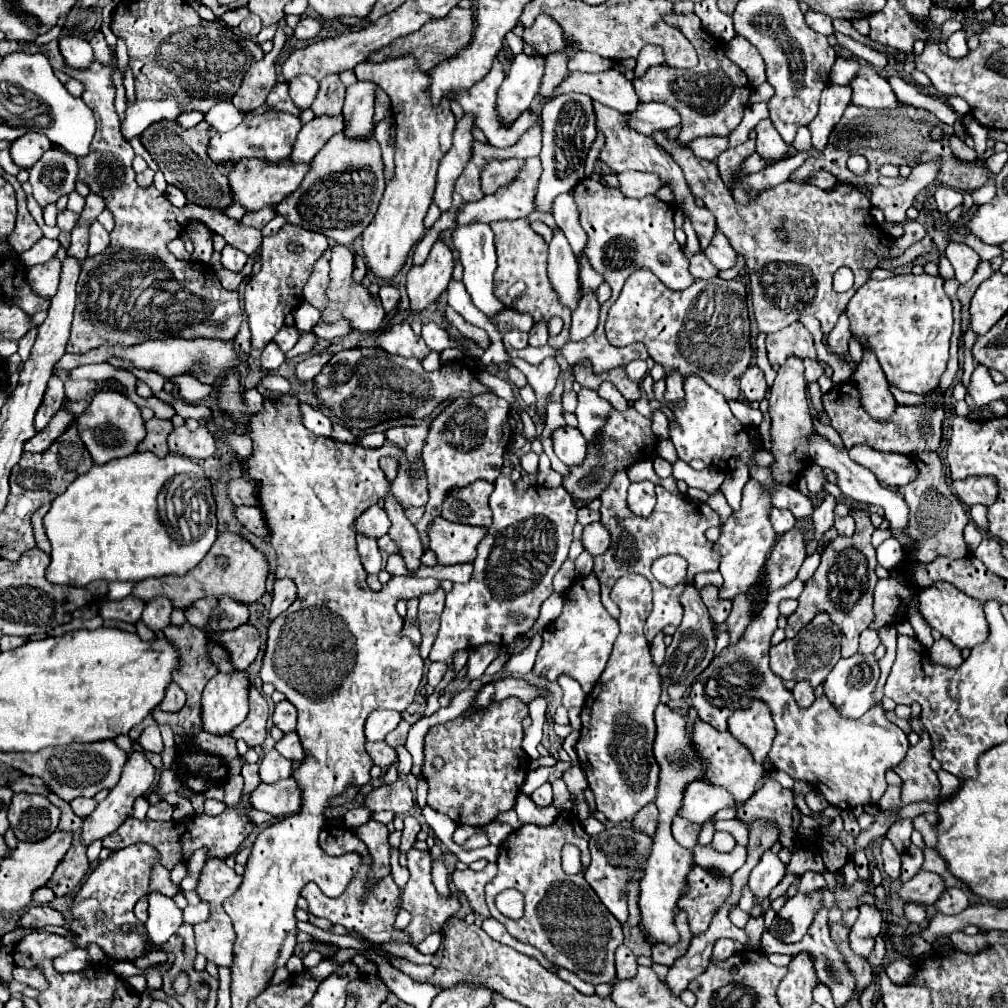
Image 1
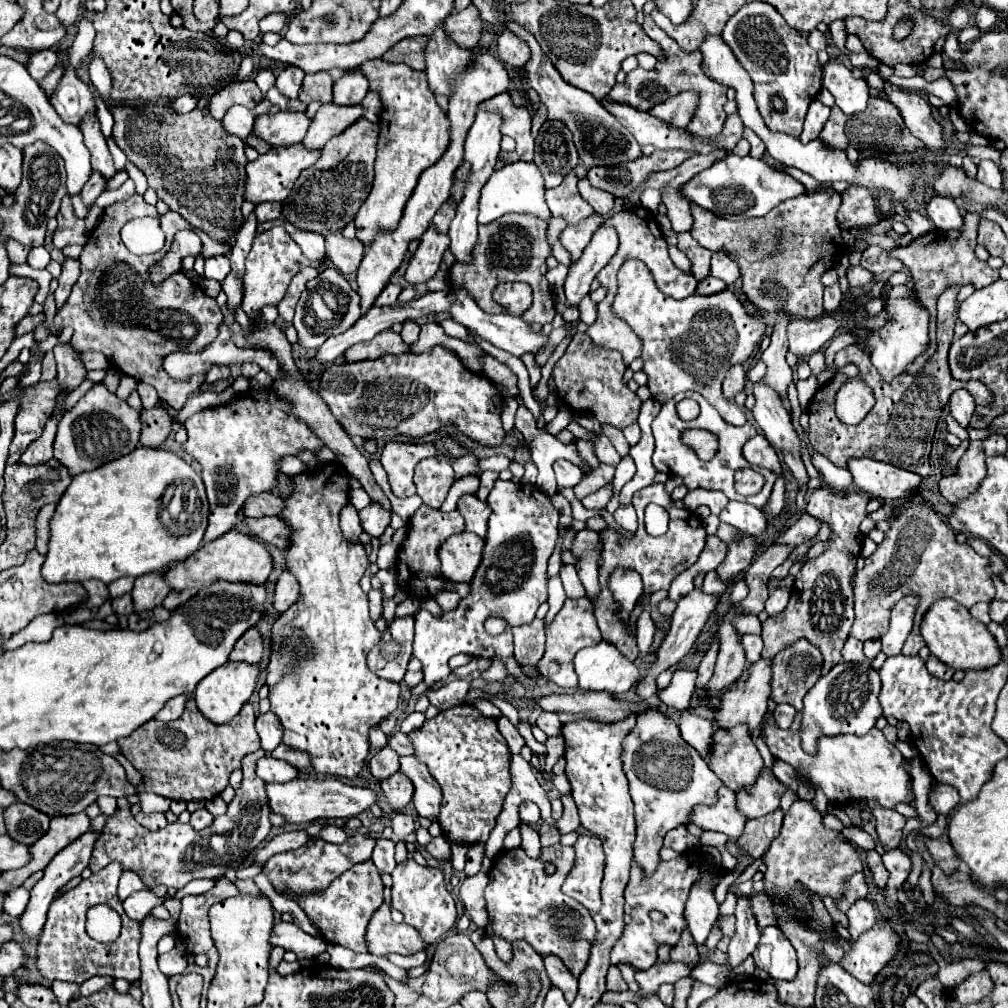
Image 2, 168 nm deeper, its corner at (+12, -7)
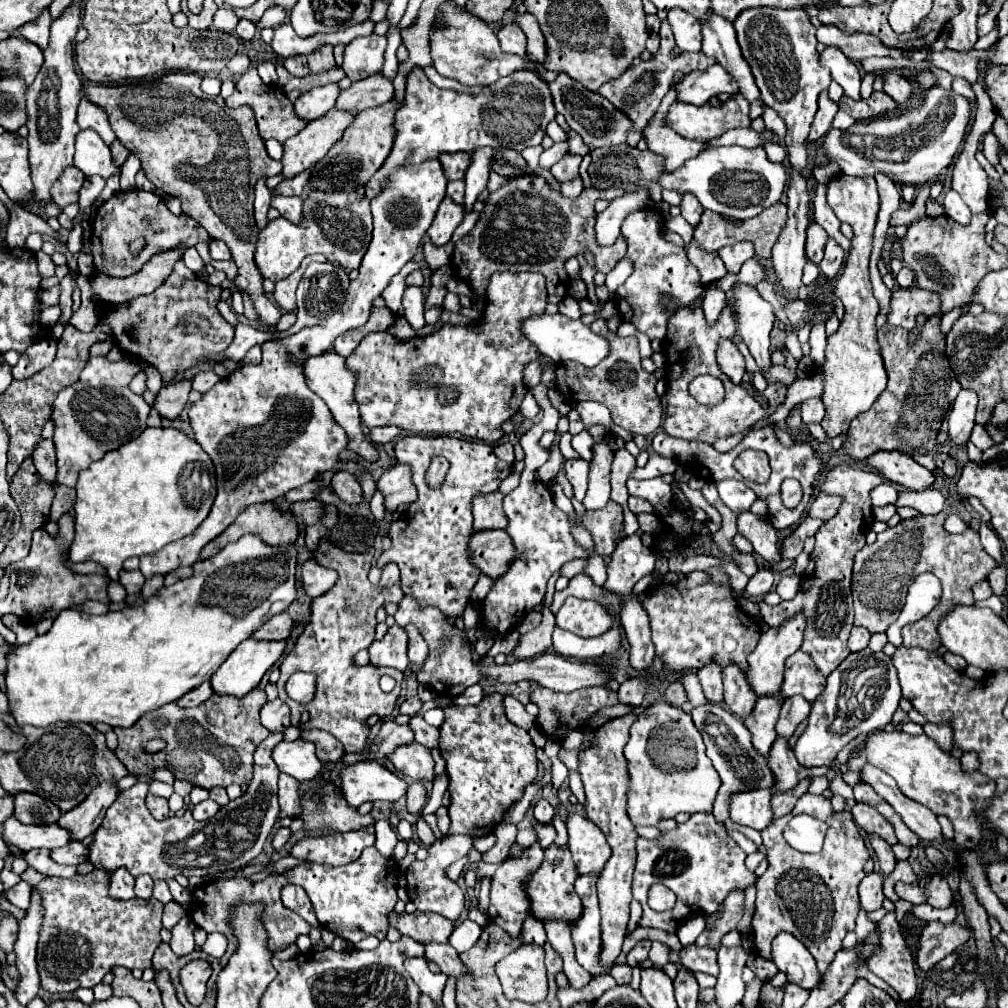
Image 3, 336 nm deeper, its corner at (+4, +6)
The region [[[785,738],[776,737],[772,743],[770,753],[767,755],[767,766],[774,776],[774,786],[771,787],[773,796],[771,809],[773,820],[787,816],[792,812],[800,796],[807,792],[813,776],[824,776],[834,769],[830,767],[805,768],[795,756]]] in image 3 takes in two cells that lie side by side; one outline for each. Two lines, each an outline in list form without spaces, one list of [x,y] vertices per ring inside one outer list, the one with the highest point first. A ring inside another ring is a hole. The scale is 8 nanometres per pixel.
[[[776,737],[770,753],[767,755],[767,766],[774,776],[774,786],[771,787],[773,793],[788,792],[805,778],[824,776],[835,768],[834,765],[830,765],[830,767],[803,767],[798,763],[795,751],[790,749],[788,743],[785,738]]]
[[[805,778],[792,787],[792,790],[783,793],[773,793],[771,799],[771,809],[773,813],[773,820],[778,820],[780,817],[787,816],[792,812],[796,802],[800,796],[807,792],[811,778]]]

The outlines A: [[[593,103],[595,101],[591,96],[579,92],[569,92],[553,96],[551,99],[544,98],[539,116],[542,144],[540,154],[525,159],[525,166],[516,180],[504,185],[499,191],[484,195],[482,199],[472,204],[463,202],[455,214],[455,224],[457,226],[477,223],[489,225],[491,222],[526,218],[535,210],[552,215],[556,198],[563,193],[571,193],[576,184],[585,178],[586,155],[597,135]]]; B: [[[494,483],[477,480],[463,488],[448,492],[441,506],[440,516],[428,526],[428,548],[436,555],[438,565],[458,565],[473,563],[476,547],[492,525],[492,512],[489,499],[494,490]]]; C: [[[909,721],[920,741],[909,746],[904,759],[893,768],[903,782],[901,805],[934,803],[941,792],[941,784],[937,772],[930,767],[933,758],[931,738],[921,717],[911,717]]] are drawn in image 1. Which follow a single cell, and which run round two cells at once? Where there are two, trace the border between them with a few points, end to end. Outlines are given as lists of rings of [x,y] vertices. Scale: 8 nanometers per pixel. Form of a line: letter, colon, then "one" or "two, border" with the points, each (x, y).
A: two, border (539, 155), (541, 172), (533, 198), (535, 209)
B: two, border (440, 516), (450, 521), (486, 528)
C: one

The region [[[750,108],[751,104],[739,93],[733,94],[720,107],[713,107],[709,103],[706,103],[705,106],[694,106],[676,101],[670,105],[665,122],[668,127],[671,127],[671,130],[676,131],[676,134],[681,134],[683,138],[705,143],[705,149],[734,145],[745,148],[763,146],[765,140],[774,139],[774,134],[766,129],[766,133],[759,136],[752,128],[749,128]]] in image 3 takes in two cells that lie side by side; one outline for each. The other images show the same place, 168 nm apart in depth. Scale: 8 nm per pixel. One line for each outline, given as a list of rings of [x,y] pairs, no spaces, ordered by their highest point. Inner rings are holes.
[[[739,93],[733,94],[720,107],[713,107],[709,103],[706,103],[705,106],[694,106],[676,101],[670,105],[665,122],[667,122],[668,127],[671,127],[671,130],[676,131],[676,134],[681,134],[683,138],[705,143],[711,138],[722,136],[726,131],[733,128],[749,127],[751,124],[751,118],[749,117],[750,108],[751,104]]]
[[[733,128],[726,131],[722,136],[711,138],[705,142],[705,149],[719,148],[725,146],[742,146],[753,148],[763,146],[765,140],[774,139],[774,134],[766,129],[763,136],[759,136],[752,128]]]

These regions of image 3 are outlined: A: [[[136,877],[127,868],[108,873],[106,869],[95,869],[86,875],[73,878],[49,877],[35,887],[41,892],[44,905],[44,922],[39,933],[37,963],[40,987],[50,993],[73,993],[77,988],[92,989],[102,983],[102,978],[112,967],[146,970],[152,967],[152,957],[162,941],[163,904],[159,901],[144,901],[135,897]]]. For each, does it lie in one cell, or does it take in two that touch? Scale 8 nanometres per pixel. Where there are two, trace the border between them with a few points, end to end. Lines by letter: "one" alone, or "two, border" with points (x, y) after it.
A: two, border (111, 873), (109, 877), (109, 891), (121, 899), (135, 897)

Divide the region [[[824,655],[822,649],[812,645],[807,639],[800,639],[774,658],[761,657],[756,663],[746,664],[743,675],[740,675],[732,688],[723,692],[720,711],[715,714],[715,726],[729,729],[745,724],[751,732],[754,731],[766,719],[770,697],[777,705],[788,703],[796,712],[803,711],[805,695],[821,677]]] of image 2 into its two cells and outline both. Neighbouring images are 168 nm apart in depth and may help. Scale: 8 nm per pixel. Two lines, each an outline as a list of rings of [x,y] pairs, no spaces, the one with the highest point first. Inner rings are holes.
[[[800,639],[791,647],[784,648],[772,658],[771,698],[774,703],[788,703],[797,711],[803,711],[803,700],[808,691],[821,677],[824,651],[812,645],[807,639]]]
[[[761,657],[756,663],[746,664],[743,675],[729,690],[725,690],[721,697],[720,711],[716,712],[715,726],[717,728],[732,728],[745,724],[754,731],[763,724],[768,714],[768,700],[771,697],[772,658]]]

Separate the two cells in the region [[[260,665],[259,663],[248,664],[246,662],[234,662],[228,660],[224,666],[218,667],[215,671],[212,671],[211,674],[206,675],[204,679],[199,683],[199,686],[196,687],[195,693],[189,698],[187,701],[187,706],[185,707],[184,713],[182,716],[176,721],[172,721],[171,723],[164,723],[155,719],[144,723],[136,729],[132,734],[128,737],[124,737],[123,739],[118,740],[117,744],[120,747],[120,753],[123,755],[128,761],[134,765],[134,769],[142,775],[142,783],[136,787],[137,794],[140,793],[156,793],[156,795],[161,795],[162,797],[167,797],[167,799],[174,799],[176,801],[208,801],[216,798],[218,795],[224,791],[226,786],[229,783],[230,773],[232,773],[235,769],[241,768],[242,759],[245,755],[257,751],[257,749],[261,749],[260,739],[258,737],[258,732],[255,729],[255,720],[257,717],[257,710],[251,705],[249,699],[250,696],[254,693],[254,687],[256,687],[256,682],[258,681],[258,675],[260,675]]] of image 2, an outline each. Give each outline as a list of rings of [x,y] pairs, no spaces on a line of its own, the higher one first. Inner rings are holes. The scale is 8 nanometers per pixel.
[[[228,660],[224,666],[218,667],[211,674],[206,675],[192,695],[200,714],[213,724],[223,725],[230,722],[253,695],[260,672],[259,663],[248,664]]]
[[[194,697],[187,701],[184,713],[176,721],[164,723],[155,719],[144,723],[128,737],[118,740],[120,753],[134,765],[134,769],[142,775],[142,783],[136,787],[137,794],[156,793],[167,799],[176,801],[208,801],[216,798],[229,783],[230,773],[241,768],[245,755],[261,749],[258,732],[255,729],[257,710],[250,702],[245,703],[242,710],[230,722],[223,725],[213,724],[200,714]]]

